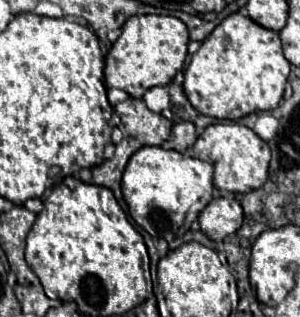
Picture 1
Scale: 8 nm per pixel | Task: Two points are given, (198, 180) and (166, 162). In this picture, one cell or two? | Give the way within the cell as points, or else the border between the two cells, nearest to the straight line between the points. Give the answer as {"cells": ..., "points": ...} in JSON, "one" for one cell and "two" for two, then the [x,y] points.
{"cells":"one","points":[[182,172]]}

